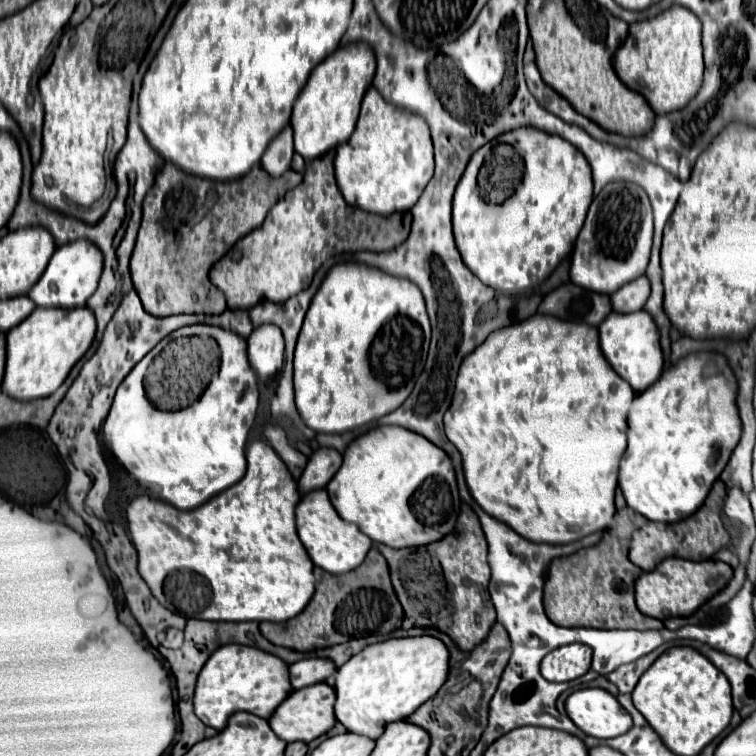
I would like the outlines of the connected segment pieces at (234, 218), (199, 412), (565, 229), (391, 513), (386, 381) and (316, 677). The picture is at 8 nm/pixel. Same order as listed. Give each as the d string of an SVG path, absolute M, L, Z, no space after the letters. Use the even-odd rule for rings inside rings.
M166 162L158 172L152 190L144 198L142 226L130 260L134 290L138 292L144 310L152 316L222 314L226 310L226 298L208 280L210 266L218 262L236 240L258 228L278 198L300 182L302 174L294 170L284 172L280 178L272 178L260 164L256 164L246 176L222 182L220 194L218 182L188 174L172 162ZM192 234L194 246L186 244L186 238ZM192 254L194 260L190 260Z
M206 326L206 334L214 336L214 340L218 340L218 346L222 348L222 368L218 376L212 378L212 382L208 384L208 388L204 390L198 402L186 408L186 412L154 412L154 408L146 404L146 396L142 396L142 372L146 372L146 362L140 362L120 384L112 410L102 426L104 444L120 460L120 464L142 486L146 486L152 496L162 498L180 510L190 510L204 504L212 496L234 486L244 476L247 468L244 450L246 450L250 426L256 418L256 408L260 398L258 378L256 372L250 368L246 356L246 340L218 326Z
M516 128L512 132L506 132L502 140L512 144L514 150L524 158L526 170L524 170L522 184L502 204L484 202L476 186L478 172L474 170L470 172L470 166L476 160L476 156L472 156L464 176L456 186L452 224L454 224L456 246L462 254L464 264L472 270L472 274L498 292L520 294L532 286L540 286L556 270L556 266L564 260L564 256L572 252L574 240L584 224L588 206L592 202L592 172L582 152L578 152L578 148L574 148L568 140L562 140L556 134L548 134L538 128Z
M376 426L352 440L344 452L342 468L334 474L326 490L344 520L358 524L366 536L390 548L424 546L444 538L454 530L460 512L456 472L448 454L436 444L430 444L424 436L398 426Z
M366 264L332 266L308 308L294 351L294 391L302 420L316 432L342 434L394 412L414 388L426 362L428 344L430 320L416 284Z
M306 658L300 662L290 664L290 682L294 690L306 688L318 682L326 682L328 676L336 672L336 666L332 660L326 658Z

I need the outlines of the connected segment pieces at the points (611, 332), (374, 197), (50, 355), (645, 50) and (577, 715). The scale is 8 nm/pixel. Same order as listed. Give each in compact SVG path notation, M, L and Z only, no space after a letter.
M638 310L632 314L616 314L612 312L600 326L600 348L610 362L610 366L616 370L620 378L624 378L632 390L642 392L650 384L658 380L664 368L664 354L660 348L660 332L654 324L654 318L646 310Z
M370 86L354 134L338 146L336 180L344 200L350 206L374 214L408 212L424 192L434 174L434 152L426 120L420 114L386 102L380 92Z
M36 308L22 324L12 328L8 338L8 354L6 354L6 374L2 382L2 390L16 400L36 400L50 396L68 376L72 366L86 354L96 336L96 318L90 308Z
M670 6L656 18L634 22L628 28L626 42L614 52L614 72L634 92L642 94L656 114L684 108L700 90L704 60L702 60L702 24L682 6Z
M602 688L576 690L566 700L570 720L588 736L614 738L632 728L632 716Z

